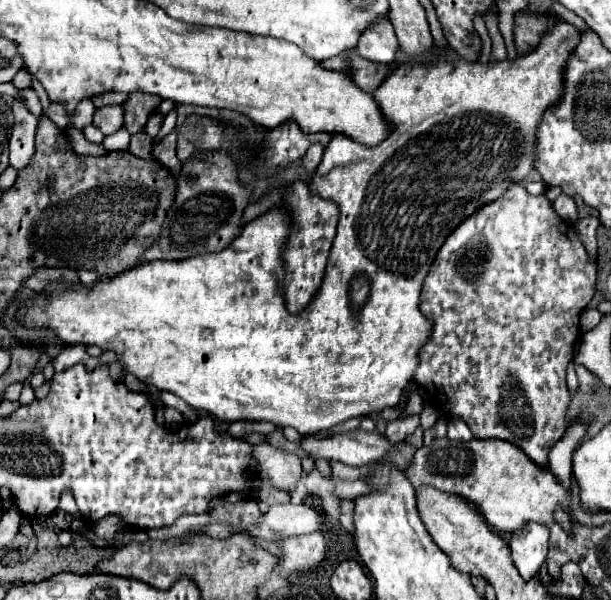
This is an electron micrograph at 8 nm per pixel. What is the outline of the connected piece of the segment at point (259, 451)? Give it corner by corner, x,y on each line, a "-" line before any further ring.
258,444
252,450
252,458
258,462
258,476
276,488
290,490
300,482
302,464
296,454
270,444

